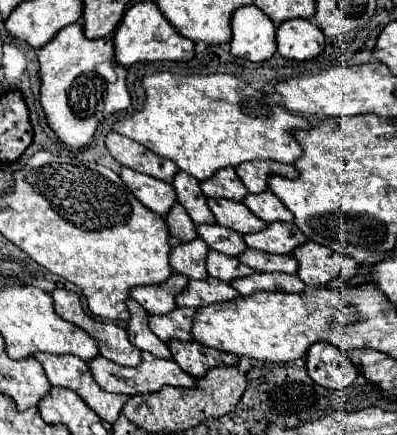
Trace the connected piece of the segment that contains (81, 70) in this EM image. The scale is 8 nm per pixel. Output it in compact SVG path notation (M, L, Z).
M81 22L65 26L49 44L39 50L39 104L49 128L71 150L85 150L91 144L101 120L129 108L125 68L113 60L113 40L85 40Z

